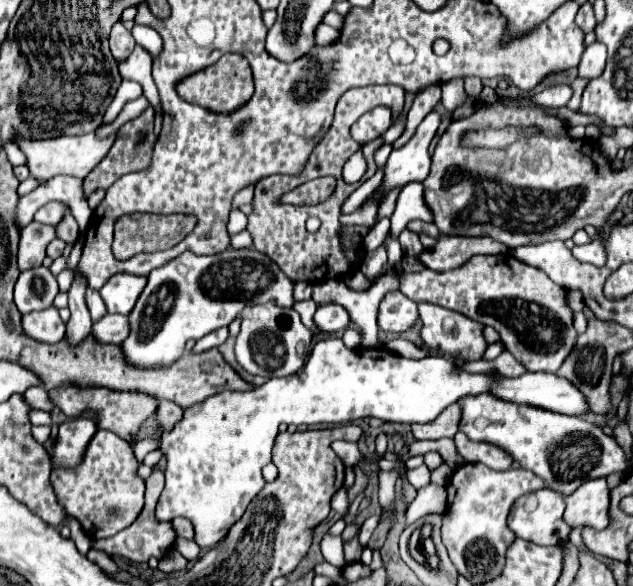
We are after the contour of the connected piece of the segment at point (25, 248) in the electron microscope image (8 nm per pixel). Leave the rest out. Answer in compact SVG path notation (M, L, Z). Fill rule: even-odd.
M32 222L22 228L20 238L20 252L18 252L18 266L20 270L32 270L42 266L46 258L46 246L56 238L54 226L46 226L40 222Z

